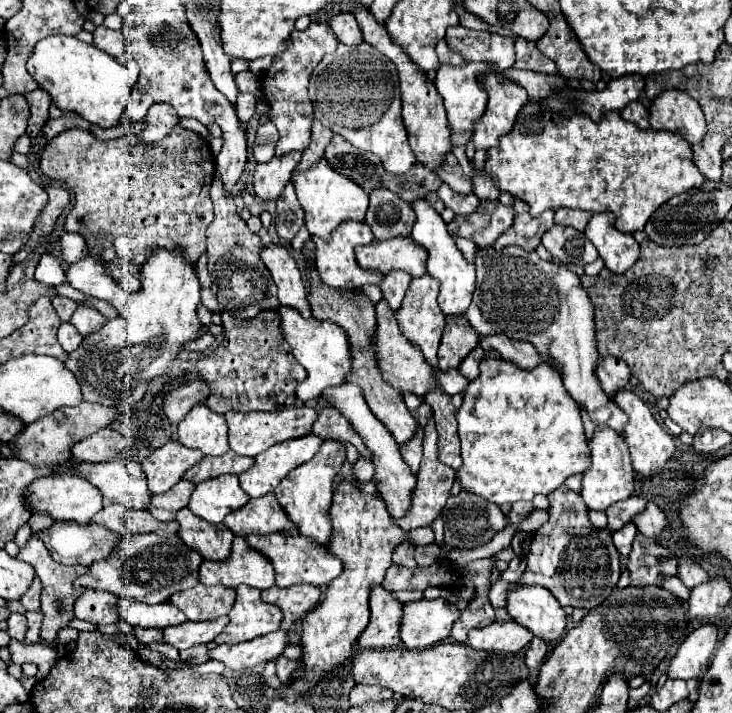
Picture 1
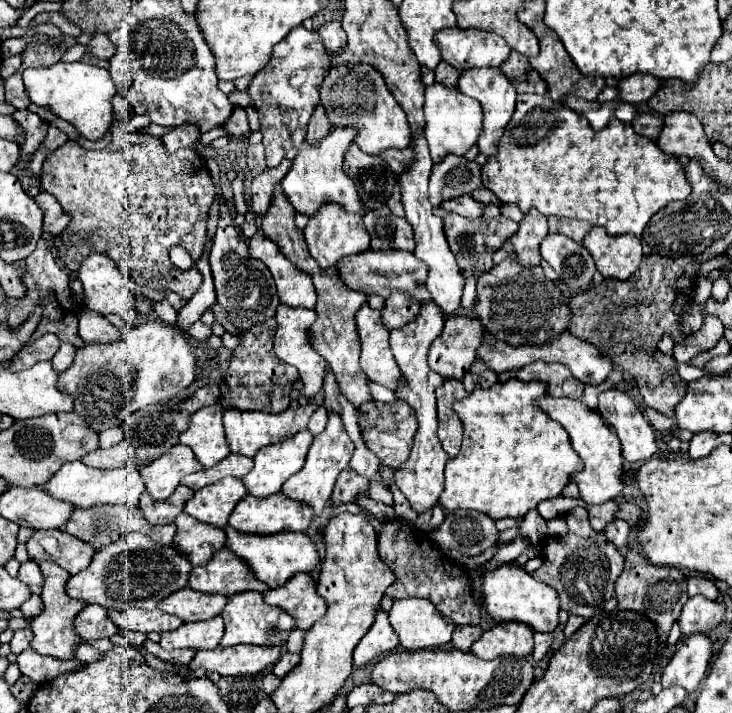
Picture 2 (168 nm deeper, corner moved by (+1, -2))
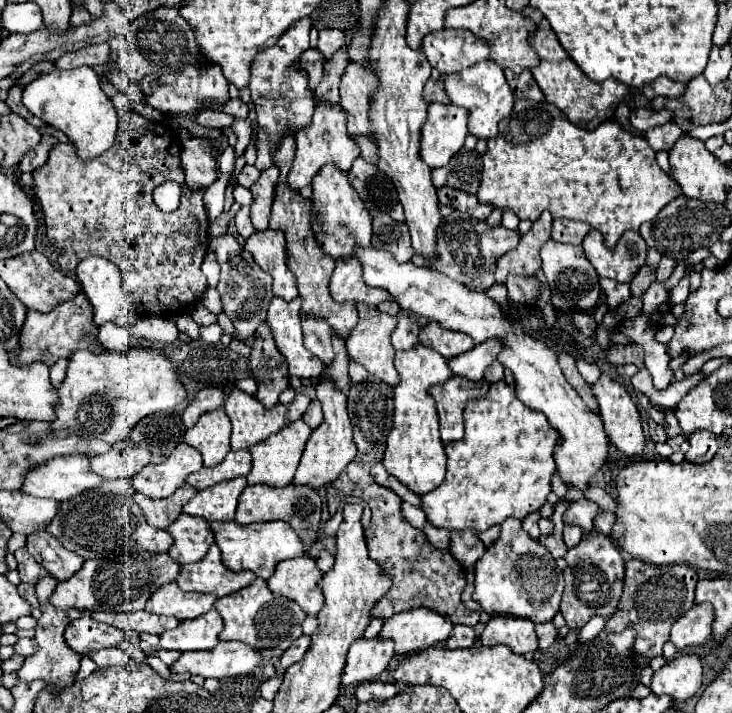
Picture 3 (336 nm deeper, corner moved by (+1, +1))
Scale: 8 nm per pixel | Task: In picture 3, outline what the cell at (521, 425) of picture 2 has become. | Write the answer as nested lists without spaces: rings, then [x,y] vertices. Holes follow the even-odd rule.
[[[498,381],[498,383],[492,383],[488,393],[482,397],[482,399],[472,399],[468,403],[468,409],[464,409],[464,437],[458,439],[458,441],[450,441],[444,445],[446,449],[446,477],[442,481],[440,487],[436,487],[434,491],[428,491],[424,495],[420,495],[422,503],[420,503],[420,509],[426,513],[426,519],[428,523],[432,523],[434,527],[442,527],[442,529],[448,529],[448,531],[464,531],[464,529],[474,529],[478,533],[486,531],[488,527],[492,525],[500,525],[504,519],[508,517],[516,517],[516,519],[524,519],[526,515],[538,511],[544,503],[546,503],[546,495],[550,493],[550,477],[554,475],[556,471],[556,463],[554,463],[554,447],[556,447],[556,431],[548,425],[548,419],[542,415],[542,413],[536,413],[532,409],[528,409],[518,397],[516,397],[516,391],[514,391],[514,385],[506,385],[504,381]]]

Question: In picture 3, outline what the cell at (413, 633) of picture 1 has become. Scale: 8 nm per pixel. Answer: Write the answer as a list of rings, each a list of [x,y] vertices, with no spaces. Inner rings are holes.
[[[410,609],[384,621],[378,637],[394,641],[398,655],[412,655],[434,645],[440,647],[448,639],[452,627],[448,617],[432,609]]]

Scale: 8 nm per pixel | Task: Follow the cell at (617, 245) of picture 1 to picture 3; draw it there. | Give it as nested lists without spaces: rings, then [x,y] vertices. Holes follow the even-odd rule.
[[[594,229],[584,237],[584,255],[600,277],[614,279],[618,283],[630,283],[646,261],[646,243],[638,231],[628,231],[620,237],[614,249],[604,247],[600,233]]]

